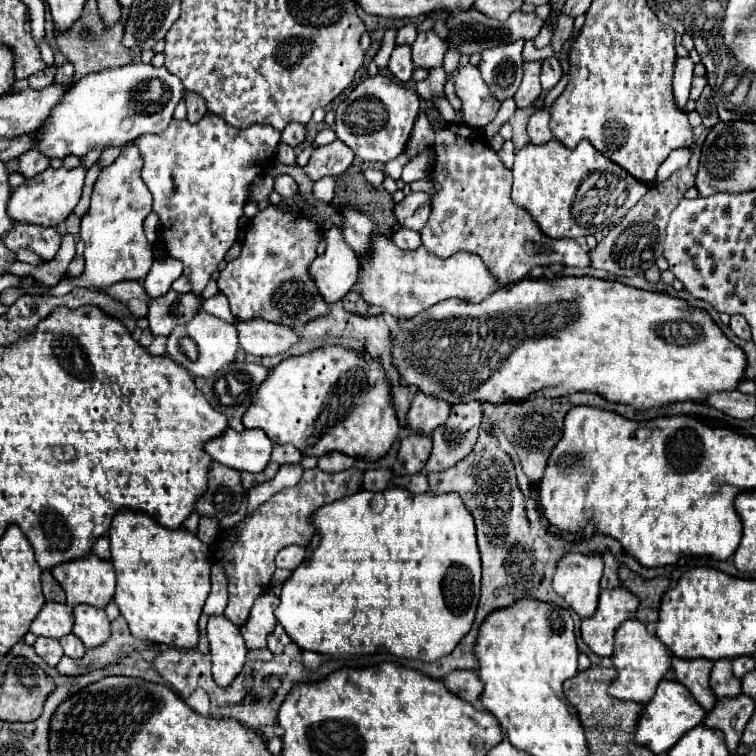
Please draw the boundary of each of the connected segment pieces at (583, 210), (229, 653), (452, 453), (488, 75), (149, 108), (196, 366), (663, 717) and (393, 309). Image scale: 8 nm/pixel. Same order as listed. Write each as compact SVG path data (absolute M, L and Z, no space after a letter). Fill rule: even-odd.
M558 140L548 144L526 144L516 152L512 202L528 208L544 234L550 238L578 238L604 232L616 224L624 214L654 186L664 182L670 174L686 168L690 150L674 150L670 158L658 168L654 182L640 182L622 166L608 160L588 140L582 140L574 150Z
M224 616L208 618L208 640L212 654L212 674L216 684L228 686L236 674L240 674L246 662L246 646L240 630Z
M482 402L456 404L448 422L432 434L432 454L424 466L426 472L446 470L464 458L476 444L482 420Z
M512 42L508 46L498 46L482 52L478 64L482 80L490 88L498 102L512 98L522 80L522 46L524 42Z
M134 62L122 68L108 68L100 74L82 76L62 98L60 106L56 106L52 118L42 126L38 150L48 158L64 158L66 154L86 156L96 146L124 146L142 134L164 130L182 98L184 84L170 74L166 66L154 68L152 64ZM152 80L160 80L158 98L148 94L148 84Z
M200 310L192 322L184 326L176 326L172 336L168 336L168 356L184 366L192 376L212 376L216 370L232 364L238 352L238 334L236 328L216 316Z
M662 680L656 688L656 694L652 700L648 700L636 720L636 728L632 732L632 738L636 744L648 748L652 754L662 754L668 752L682 734L686 734L692 726L698 726L704 720L706 710L694 700L690 690L676 682L676 680Z
M378 232L370 238L370 250L360 262L358 280L352 286L352 290L356 290L366 304L378 306L382 312L406 320L450 298L470 304L482 302L500 288L502 284L498 278L488 272L482 258L476 254L456 252L450 258L438 258L436 254L428 254L424 246L414 252L402 252L394 246L394 242L390 242L390 238Z

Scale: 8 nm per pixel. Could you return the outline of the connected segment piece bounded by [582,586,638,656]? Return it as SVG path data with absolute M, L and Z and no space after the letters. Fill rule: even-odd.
M616 586L616 588L610 588L610 590L602 590L600 592L600 600L598 600L598 608L596 608L594 616L588 616L588 618L582 620L582 638L590 646L590 650L596 652L598 656L612 656L614 630L624 620L634 618L636 606L638 606L638 598L630 590L624 590L622 586Z

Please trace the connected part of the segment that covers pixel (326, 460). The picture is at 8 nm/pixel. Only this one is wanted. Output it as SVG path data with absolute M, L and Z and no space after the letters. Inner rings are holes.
M328 452L318 458L318 468L328 474L348 470L348 468L352 468L352 464L354 464L354 460L342 452Z

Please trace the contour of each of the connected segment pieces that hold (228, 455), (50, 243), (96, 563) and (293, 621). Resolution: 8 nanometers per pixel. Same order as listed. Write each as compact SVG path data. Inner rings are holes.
M232 428L208 440L204 450L212 460L238 472L260 472L266 468L272 452L272 442L262 430L236 432Z
M16 224L16 228L12 228L6 236L4 236L4 244L16 252L20 248L32 250L34 254L38 254L44 260L52 260L60 248L60 234L56 228L44 228L44 226L36 226L36 224Z
M86 554L84 558L58 564L50 570L58 584L66 592L66 602L70 606L90 604L104 608L116 588L116 574L110 560L102 560L96 554Z
M390 486L382 492L386 506L380 514L374 514L370 510L372 496L374 496L374 492L360 490L352 496L340 498L332 504L326 504L312 514L310 524L314 528L314 536L312 536L310 544L306 546L304 566L298 566L292 572L292 576L284 582L280 604L274 612L276 620L284 626L286 634L292 638L292 642L296 642L302 650L322 652L322 654L330 654L334 658L346 658L346 656L354 656L354 654L388 652L388 654L398 656L398 658L436 662L454 650L454 646L472 628L472 622L474 622L478 596L480 596L480 552L478 552L478 544L476 544L474 518L472 518L472 514L468 514L460 494L456 494L456 492L450 492L450 494L432 494L432 492L410 494L406 488Z

